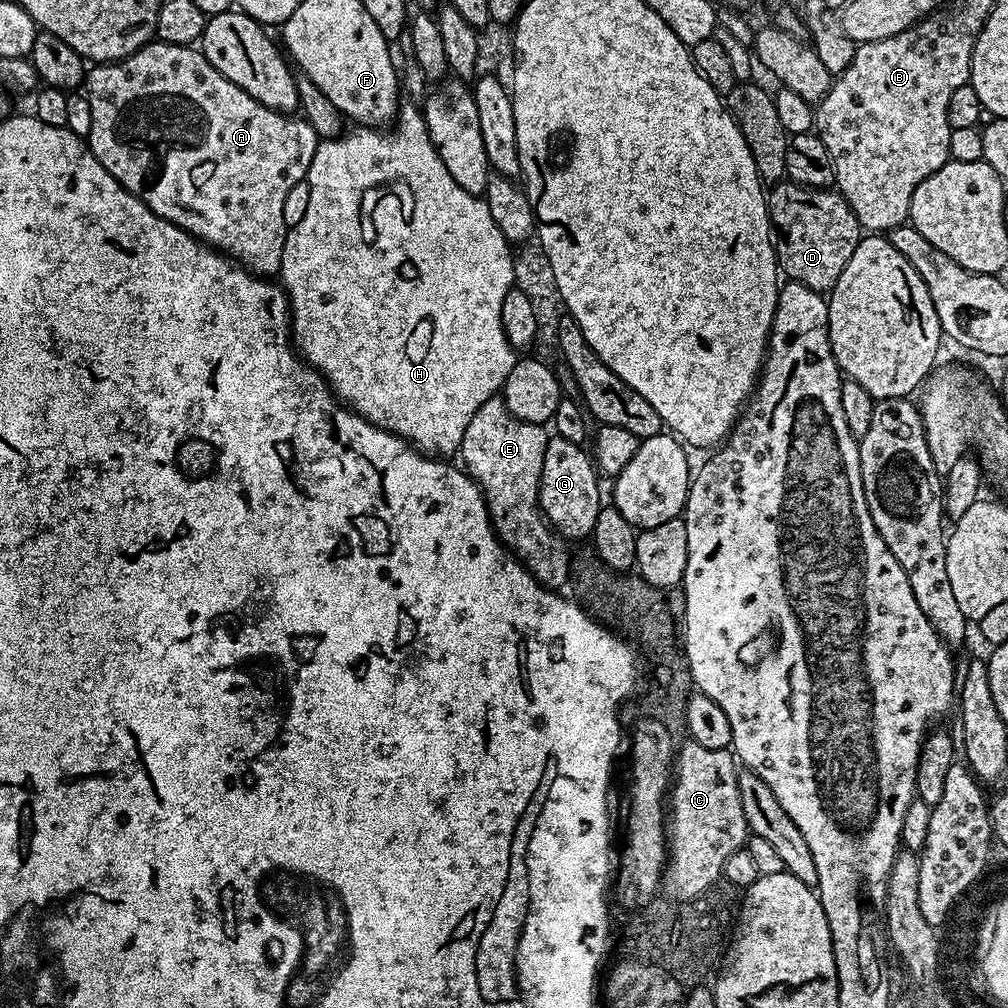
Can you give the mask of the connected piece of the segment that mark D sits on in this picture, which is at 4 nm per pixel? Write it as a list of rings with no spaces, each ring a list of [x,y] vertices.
[[[777,182],[766,196],[768,219],[772,222],[776,262],[788,280],[797,280],[821,294],[831,293],[838,274],[846,270],[850,254],[862,239],[862,229],[854,210],[831,187],[814,188],[806,184]]]

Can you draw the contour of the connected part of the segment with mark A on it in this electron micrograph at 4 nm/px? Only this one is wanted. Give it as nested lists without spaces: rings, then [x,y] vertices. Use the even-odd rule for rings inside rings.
[[[149,42],[124,60],[100,62],[93,68],[86,76],[92,119],[86,143],[94,158],[154,214],[223,252],[241,268],[261,278],[275,277],[290,227],[284,221],[288,195],[305,183],[318,143],[307,120],[262,106],[214,70],[196,46]]]

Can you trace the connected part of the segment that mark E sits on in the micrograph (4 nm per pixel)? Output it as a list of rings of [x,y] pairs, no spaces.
[[[499,395],[491,396],[482,406],[478,406],[478,414],[470,418],[470,426],[466,426],[466,434],[460,443],[458,453],[462,458],[463,467],[469,476],[480,485],[484,495],[484,505],[488,508],[488,517],[492,519],[492,529],[505,548],[511,550],[516,559],[527,568],[530,575],[539,580],[545,588],[560,590],[569,583],[572,571],[573,553],[568,552],[569,541],[565,540],[547,520],[540,510],[540,479],[542,478],[542,462],[546,454],[550,436],[545,425],[522,422],[510,414],[503,399]]]

